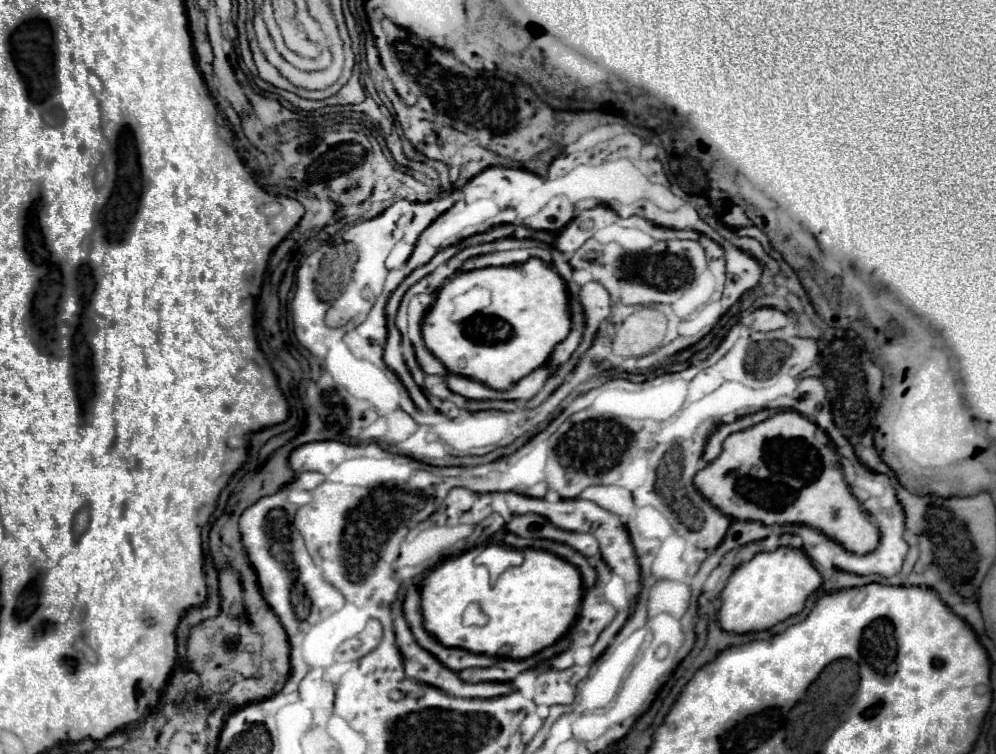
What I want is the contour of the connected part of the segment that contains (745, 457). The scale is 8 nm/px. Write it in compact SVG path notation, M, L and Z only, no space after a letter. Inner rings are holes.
M780 411L754 427L730 435L724 441L722 453L696 473L694 485L724 515L744 521L760 521L764 525L802 523L822 531L826 537L838 541L842 547L858 555L874 551L880 539L876 525L870 523L860 501L848 491L828 435L824 435L824 431L820 431L820 427L814 423L808 423L804 415L796 415L796 411Z

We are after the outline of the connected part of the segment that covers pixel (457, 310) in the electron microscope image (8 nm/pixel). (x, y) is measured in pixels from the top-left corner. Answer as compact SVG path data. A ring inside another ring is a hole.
M528 259L516 267L484 267L474 271L458 271L446 285L438 291L436 301L426 311L422 319L422 337L426 347L444 363L444 367L454 375L472 377L492 389L510 389L518 379L526 377L534 369L542 367L552 349L566 339L570 333L570 313L568 295L562 277L542 259ZM474 289L490 289L490 303L478 307Z

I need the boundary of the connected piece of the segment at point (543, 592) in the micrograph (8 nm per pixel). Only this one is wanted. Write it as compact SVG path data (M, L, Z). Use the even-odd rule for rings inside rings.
M470 549L456 557L448 557L442 563L438 563L424 579L424 585L420 591L422 593L422 601L420 601L422 619L424 619L426 631L434 635L438 643L444 643L444 647L458 647L458 649L466 649L466 651L488 655L488 657L526 659L526 657L536 655L544 647L550 647L568 631L568 627L576 619L576 611L582 599L582 577L580 577L580 571L572 567L572 563L552 555L550 551L524 549L522 565L506 569L498 577L498 583L490 585L490 591L486 591L484 595L482 583L478 587L474 585L476 581L482 581L482 577L472 577L472 563L474 563L476 553L478 549ZM470 603L478 603L482 613L488 617L488 623L484 627L466 627L462 623L462 613Z

